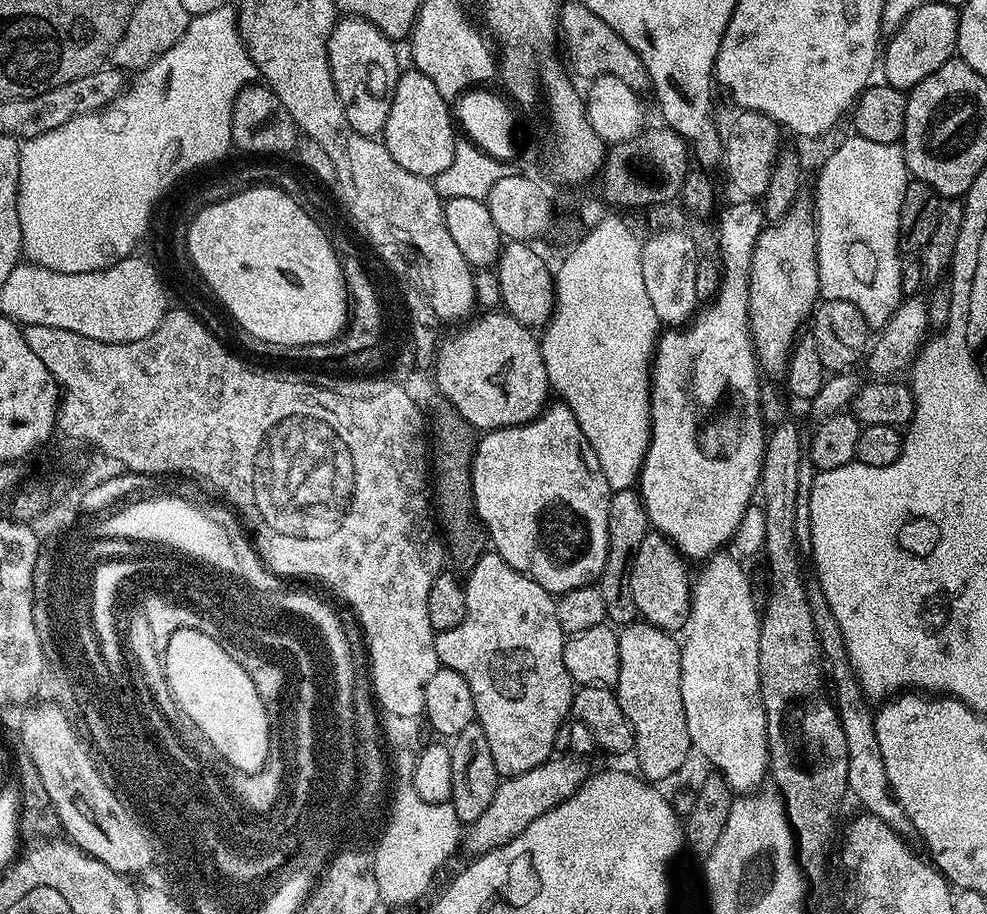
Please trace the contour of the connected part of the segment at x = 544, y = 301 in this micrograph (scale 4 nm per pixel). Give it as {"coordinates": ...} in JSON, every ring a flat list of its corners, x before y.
{"coordinates":[[523,240,507,241,500,249,500,259,494,265,496,284,500,287,503,311,533,330,547,324,556,305,556,281,553,269,535,252,531,243]]}

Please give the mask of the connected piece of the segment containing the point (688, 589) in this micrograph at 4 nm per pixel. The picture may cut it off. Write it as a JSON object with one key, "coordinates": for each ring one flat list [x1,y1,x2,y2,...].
{"coordinates":[[650,530,646,538,642,538,632,556,632,567,628,569,630,594,634,594,634,606,641,621,673,634,683,629,692,605,693,581,690,576,688,580,687,566,689,567,685,557,673,548,667,536,661,536,659,532]]}

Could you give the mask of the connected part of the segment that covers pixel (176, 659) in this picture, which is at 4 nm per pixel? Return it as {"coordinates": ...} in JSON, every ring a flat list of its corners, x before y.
{"coordinates":[[178,628,169,638,165,654,166,685,181,713,192,719,203,739,220,748,224,756,232,755,232,764,248,771,260,769,264,748,268,745,266,707,258,696,249,669,230,654,222,644,196,628]]}

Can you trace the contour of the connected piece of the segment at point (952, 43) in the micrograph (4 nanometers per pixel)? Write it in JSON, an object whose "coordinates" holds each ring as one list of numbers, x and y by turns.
{"coordinates":[[922,2,908,17,903,20,900,27,891,33,889,42,882,52,883,79,892,88,911,90,916,87,922,78,934,74,938,66,953,59,956,52,956,39,958,38,958,26,960,25,960,13,955,7,943,2,928,4]]}

